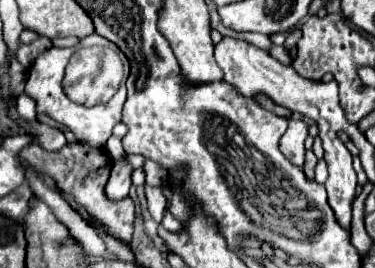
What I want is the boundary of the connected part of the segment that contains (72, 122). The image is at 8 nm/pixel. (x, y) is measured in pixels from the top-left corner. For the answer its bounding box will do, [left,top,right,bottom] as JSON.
[26,33,130,146]

